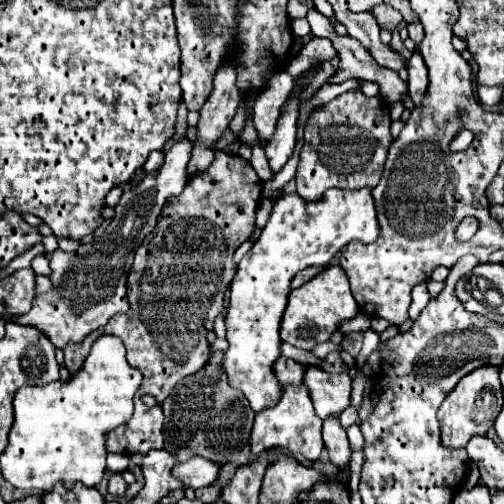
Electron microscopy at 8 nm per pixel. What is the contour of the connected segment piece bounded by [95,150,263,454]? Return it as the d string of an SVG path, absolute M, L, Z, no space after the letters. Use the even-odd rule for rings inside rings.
M215 150L215 160L213 160L211 168L209 168L207 172L203 172L203 176L195 176L195 180L191 180L191 184L187 184L187 186L183 188L183 192L179 194L179 198L175 198L175 200L171 200L171 202L165 204L165 208L163 208L163 212L161 212L161 218L159 218L159 224L157 224L155 232L153 232L153 242L139 246L139 252L135 254L135 262L133 262L133 268L131 268L131 272L129 272L129 280L127 280L127 292L129 292L129 304L131 304L129 312L125 312L125 314L115 314L103 328L99 328L99 332L95 332L97 336L103 336L103 334L119 336L119 338L123 340L125 348L127 348L127 360L129 360L129 364L135 366L135 368L139 368L141 374L143 374L143 382L141 382L141 386L139 386L139 390L137 390L137 396L135 396L135 412L133 412L133 418L131 418L127 424L117 426L117 428L113 428L113 430L107 434L107 442L105 442L107 452L117 452L117 454L145 454L145 452L149 452L151 448L163 448L163 408L161 408L161 404L163 404L163 400L171 394L171 390L175 388L175 384L177 384L179 380L183 380L185 376L195 374L195 372L205 364L205 360L207 360L207 356L209 356L209 342L207 342L205 336L207 336L207 332L213 328L213 320L215 320L215 316L217 316L217 314L221 312L221 308L223 308L225 290L229 288L229 284L231 284L231 280L233 280L233 276L235 276L237 264L235 264L235 260L233 260L233 254L235 254L235 250L237 250L237 248L253 234L253 230L255 230L255 210L257 210L257 206L259 206L261 192L263 192L263 186L261 186L261 184L263 184L263 182L259 180L259 176L255 174L255 170L253 170L253 166L251 166L249 162L245 162L245 160L239 158L239 156L227 156L225 152ZM141 394L153 394L153 396L157 398L157 406L155 406L155 408L145 408L145 404L139 400Z

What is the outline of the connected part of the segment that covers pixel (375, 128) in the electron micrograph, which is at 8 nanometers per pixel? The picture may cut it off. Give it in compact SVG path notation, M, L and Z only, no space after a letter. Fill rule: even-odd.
M361 90L345 92L315 110L307 120L303 136L305 144L297 166L297 192L307 200L321 200L327 188L375 188L383 172L387 150L393 142L389 124L389 106L379 98L367 98ZM339 160L341 164L337 164Z

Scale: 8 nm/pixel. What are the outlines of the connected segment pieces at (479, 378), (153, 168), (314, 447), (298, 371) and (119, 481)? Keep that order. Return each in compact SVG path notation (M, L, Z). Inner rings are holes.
M477 368L467 374L453 392L445 398L439 408L439 424L441 424L441 442L447 448L465 448L473 436L485 436L487 430L495 424L495 416L499 416L499 408L503 406L503 392L499 382L497 368Z
M151 152L143 168L147 174L151 174L151 172L157 172L161 166L163 166L163 152Z
M287 386L279 398L279 402L273 408L267 408L255 416L255 424L251 430L251 452L259 454L277 446L283 446L291 450L293 454L303 454L309 462L319 460L325 444L321 438L323 420L315 414L307 386Z
M281 356L275 362L275 376L281 380L283 386L287 386L287 384L301 384L305 370L307 370L307 366L299 364L299 362L291 360L291 358L285 358L285 356Z
M113 474L109 478L109 492L115 494L115 496L123 496L127 492L127 482L123 480L121 474Z

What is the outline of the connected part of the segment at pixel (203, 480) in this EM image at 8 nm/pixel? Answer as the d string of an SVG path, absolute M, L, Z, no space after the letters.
M195 456L187 462L177 462L171 474L183 484L183 488L197 490L215 482L215 478L219 476L219 466L201 456Z

